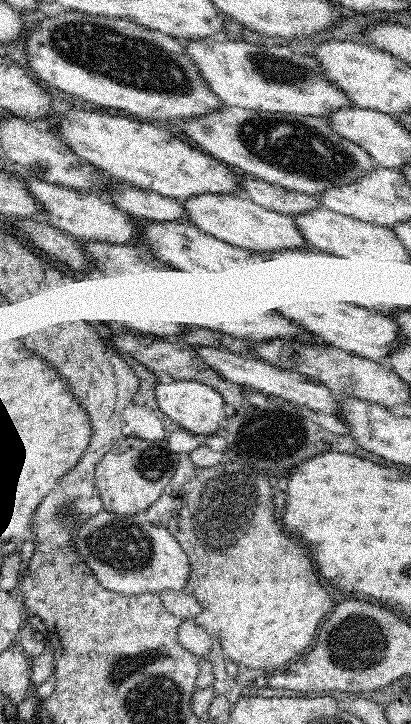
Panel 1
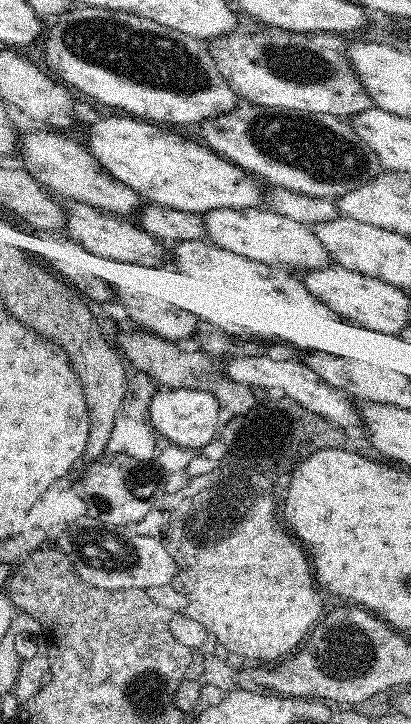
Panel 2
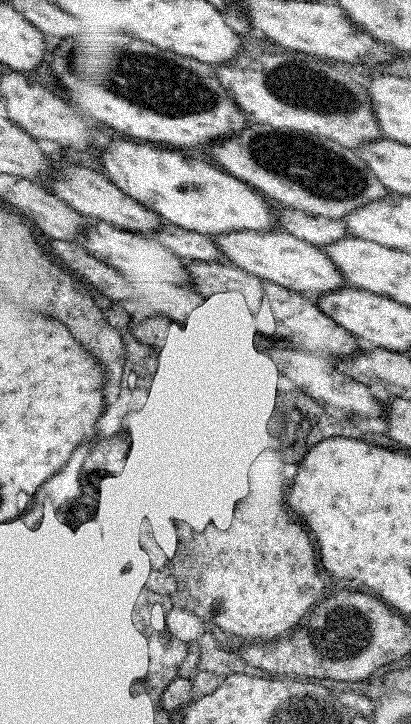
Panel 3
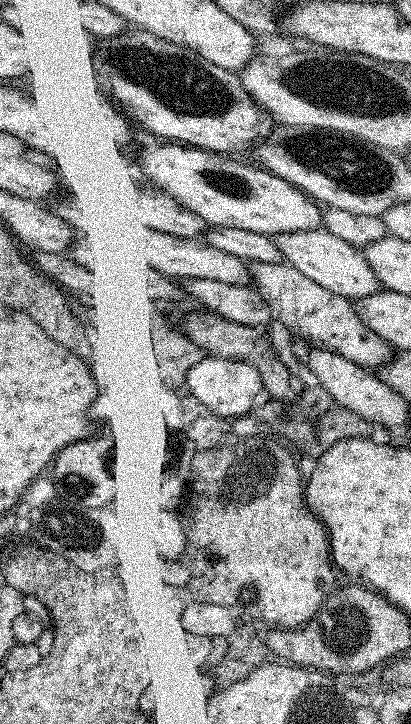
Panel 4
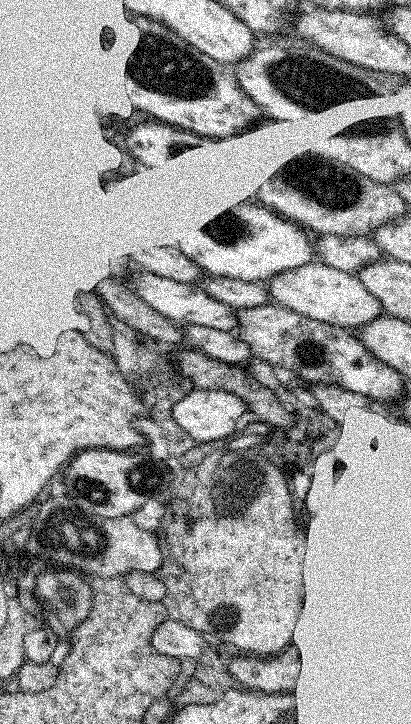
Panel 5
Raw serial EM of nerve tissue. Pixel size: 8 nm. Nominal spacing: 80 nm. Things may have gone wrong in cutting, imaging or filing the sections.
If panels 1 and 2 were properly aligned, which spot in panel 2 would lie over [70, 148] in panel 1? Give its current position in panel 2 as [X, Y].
[75, 149]

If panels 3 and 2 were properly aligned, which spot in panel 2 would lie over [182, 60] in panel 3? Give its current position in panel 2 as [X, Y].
[187, 41]

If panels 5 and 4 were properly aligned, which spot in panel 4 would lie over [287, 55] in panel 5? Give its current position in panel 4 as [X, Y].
[313, 61]

